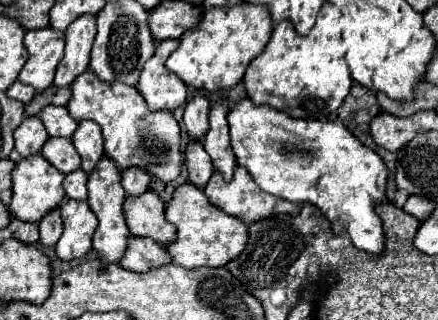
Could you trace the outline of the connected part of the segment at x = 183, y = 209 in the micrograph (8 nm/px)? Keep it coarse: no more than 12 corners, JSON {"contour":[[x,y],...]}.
{"contour":[[178,186],[166,206],[182,268],[226,266],[246,248],[246,224],[200,188]]}

